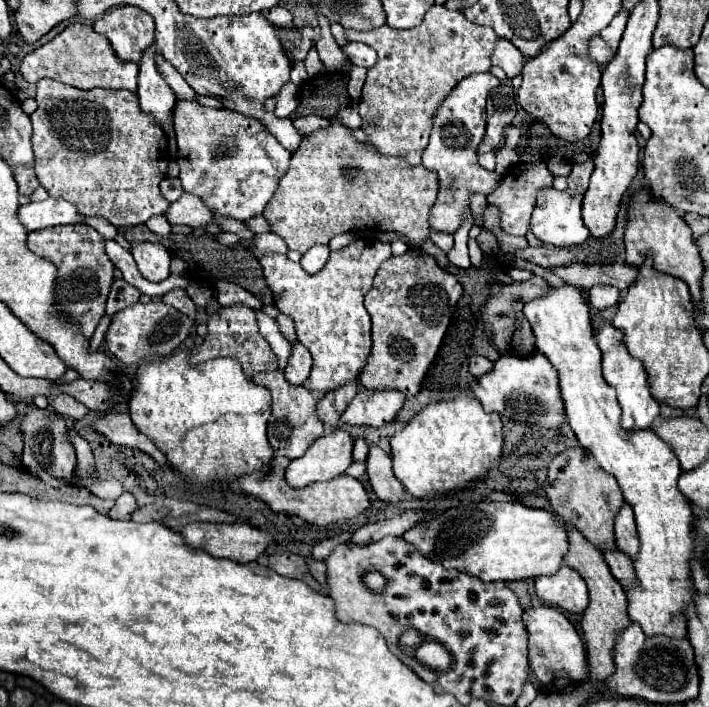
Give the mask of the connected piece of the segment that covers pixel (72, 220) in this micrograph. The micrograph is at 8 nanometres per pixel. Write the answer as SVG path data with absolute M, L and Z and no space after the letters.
M47 198L43 202L29 202L19 208L19 220L27 230L43 230L63 224L83 224L85 216L75 204L63 198Z

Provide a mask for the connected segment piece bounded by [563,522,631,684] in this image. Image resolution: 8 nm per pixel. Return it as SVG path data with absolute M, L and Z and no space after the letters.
M565 522L563 528L569 534L569 552L563 556L563 562L569 564L573 570L577 570L589 586L589 606L583 614L581 628L583 628L583 636L585 636L585 644L587 644L589 680L593 684L597 684L595 680L605 680L611 674L611 670L615 670L613 658L611 658L615 634L631 624L629 614L627 614L627 598L625 598L621 584L613 578L613 574L611 574L603 554L599 552L599 548L593 546L587 538L583 538L583 534L579 534L579 530L575 530L575 526Z

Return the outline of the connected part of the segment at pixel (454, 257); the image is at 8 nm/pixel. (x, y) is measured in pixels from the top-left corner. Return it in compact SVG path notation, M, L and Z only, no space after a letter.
M467 210L463 224L461 224L459 230L453 234L453 236L455 236L455 246L451 248L451 252L447 254L447 258L451 260L451 264L455 264L455 266L459 266L459 268L469 268L469 266L471 266L469 254L467 254L467 238L469 238L469 230L471 230L473 224L475 224L473 214L471 214L471 210Z

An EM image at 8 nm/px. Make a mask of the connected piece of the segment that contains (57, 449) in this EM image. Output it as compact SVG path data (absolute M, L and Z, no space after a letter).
M27 404L25 416L21 420L21 432L23 432L23 442L25 442L25 450L21 456L23 468L39 476L43 482L51 486L63 486L71 482L71 474L77 466L77 458L75 458L73 444L67 436L65 418L55 414L53 410L43 410L43 408L37 408L35 404Z

